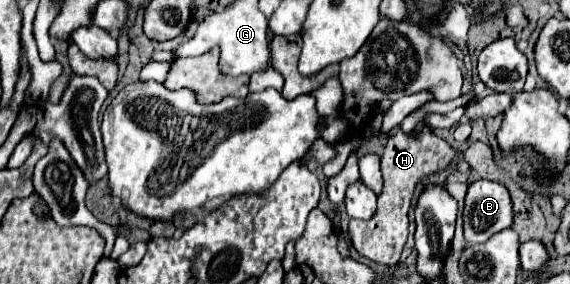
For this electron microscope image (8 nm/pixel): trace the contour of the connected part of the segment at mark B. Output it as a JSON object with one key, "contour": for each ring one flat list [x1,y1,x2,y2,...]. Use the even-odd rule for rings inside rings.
{"contour":[[477,180,469,184,463,210,465,240,479,244,493,234,509,228,513,222,513,204,509,190,493,180]]}

